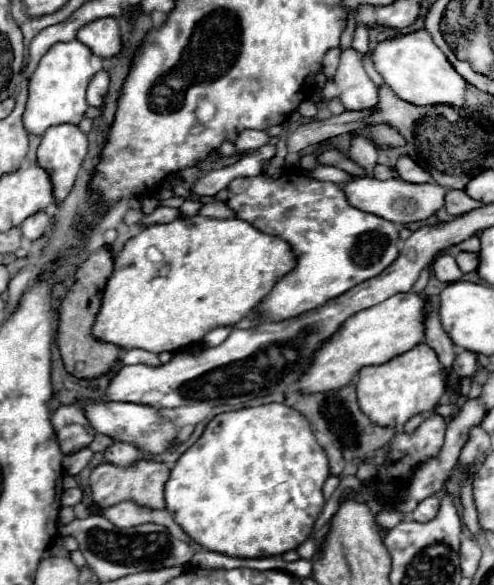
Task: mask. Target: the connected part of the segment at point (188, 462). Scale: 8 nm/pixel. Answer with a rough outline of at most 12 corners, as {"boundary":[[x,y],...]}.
{"boundary":[[286,404],[218,414],[166,510],[212,552],[310,538],[328,458]]}

